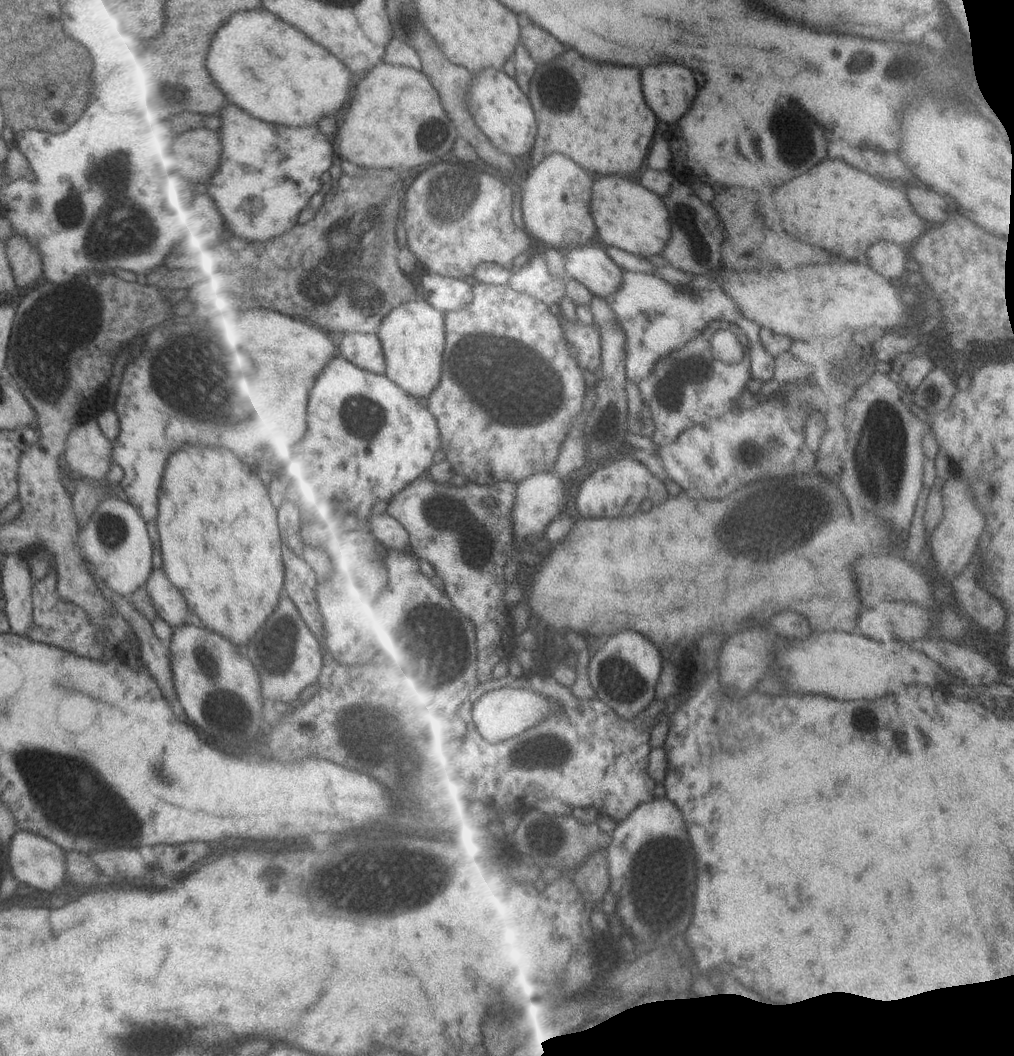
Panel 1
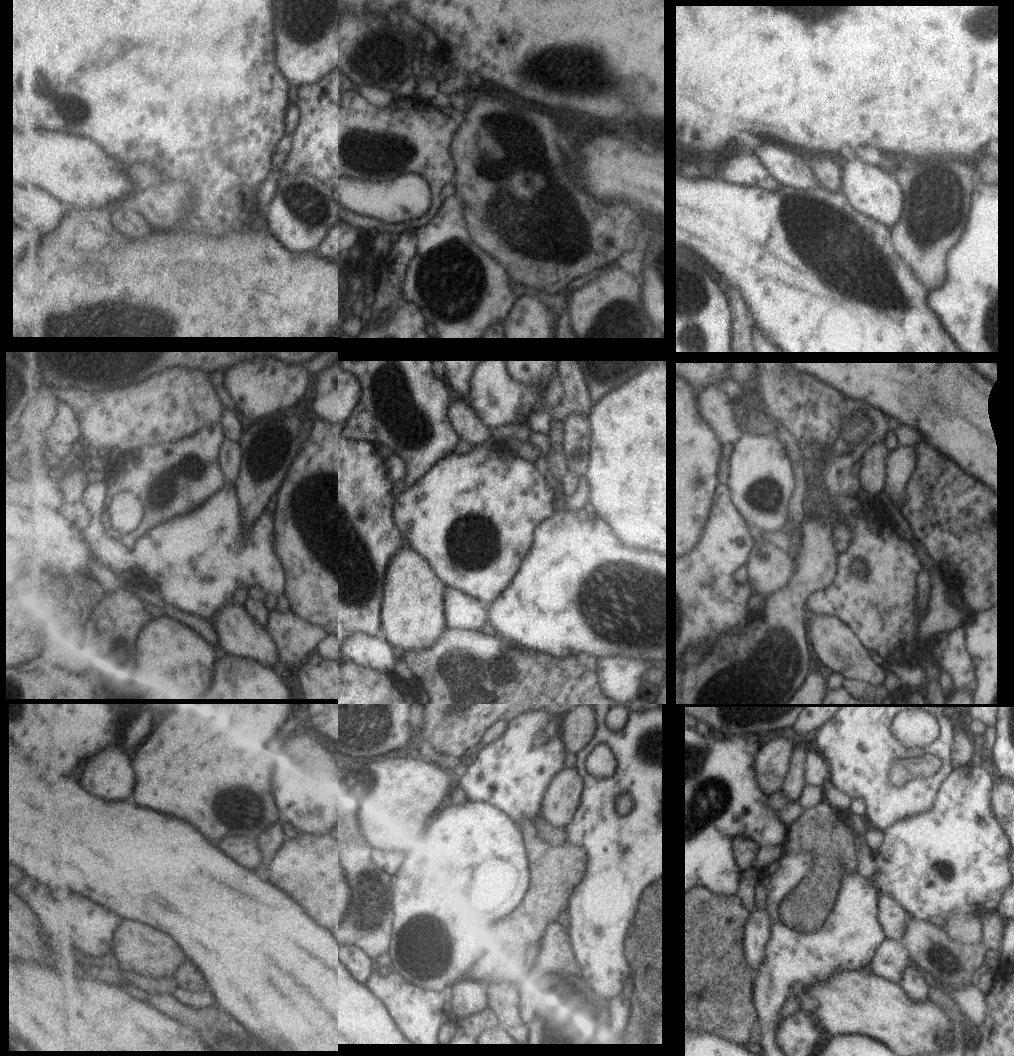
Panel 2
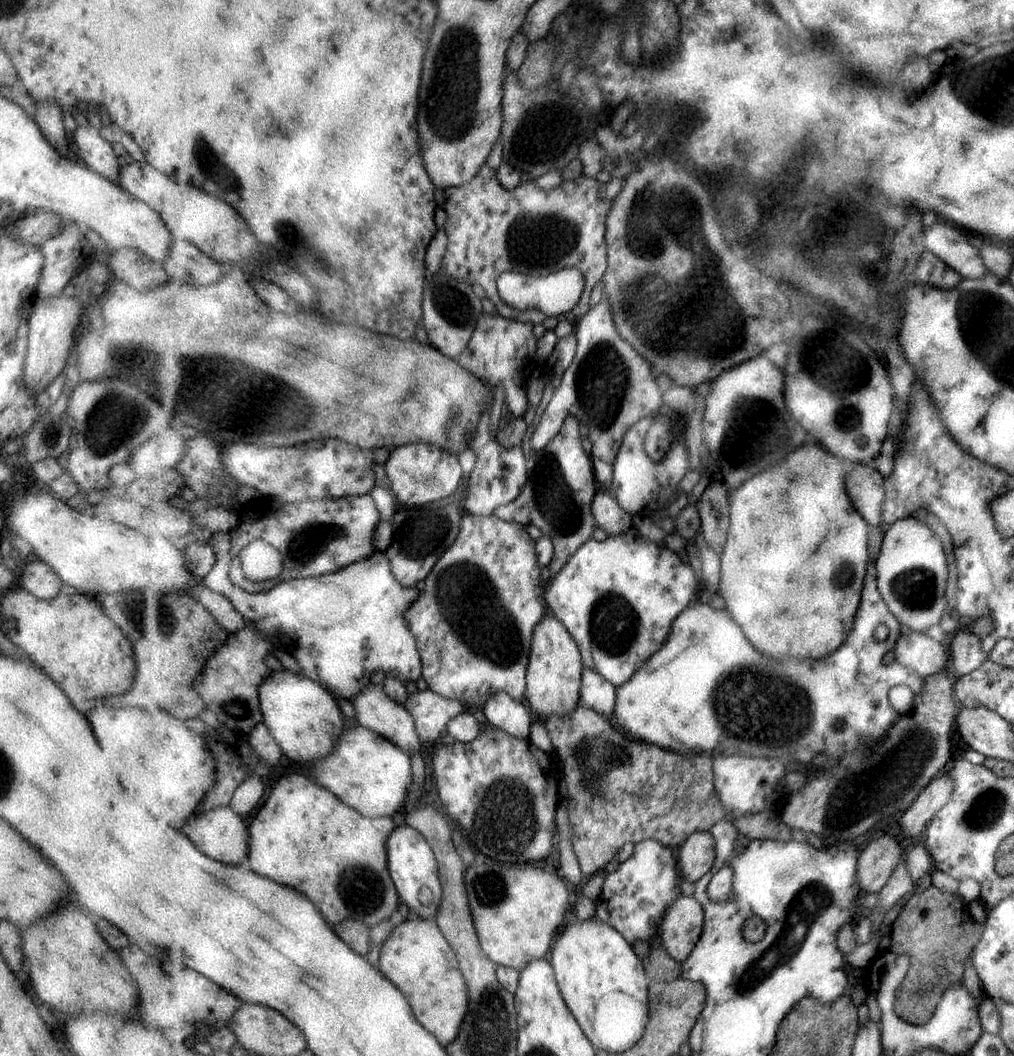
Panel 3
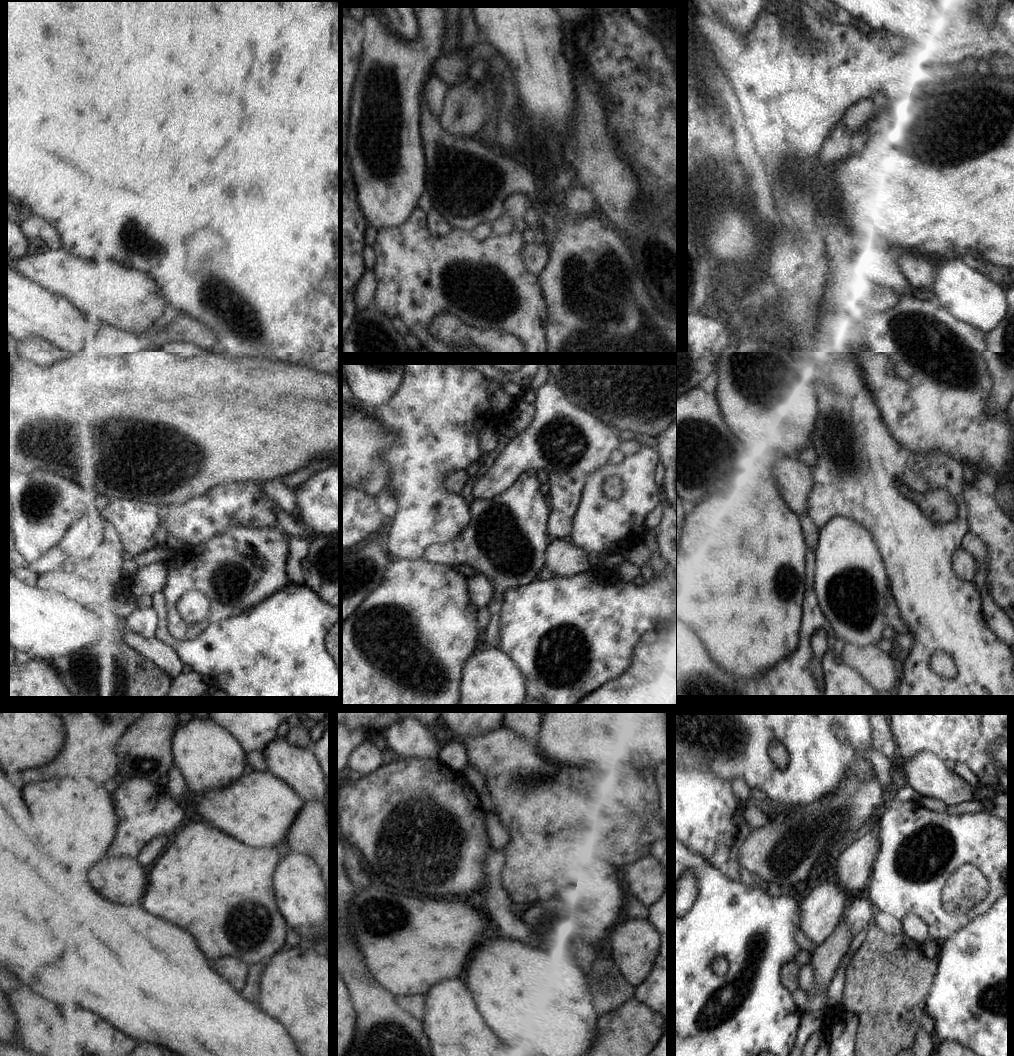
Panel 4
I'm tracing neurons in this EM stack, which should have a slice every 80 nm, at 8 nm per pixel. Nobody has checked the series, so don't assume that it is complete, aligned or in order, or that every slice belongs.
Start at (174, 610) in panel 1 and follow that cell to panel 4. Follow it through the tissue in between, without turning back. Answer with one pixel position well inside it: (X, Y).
(796, 480)

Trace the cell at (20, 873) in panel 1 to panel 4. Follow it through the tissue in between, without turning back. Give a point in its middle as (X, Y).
(971, 297)

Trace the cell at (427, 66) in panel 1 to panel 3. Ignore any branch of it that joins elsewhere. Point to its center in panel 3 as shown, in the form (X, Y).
(489, 1040)

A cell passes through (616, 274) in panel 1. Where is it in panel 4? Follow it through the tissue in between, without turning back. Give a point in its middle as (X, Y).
(298, 765)

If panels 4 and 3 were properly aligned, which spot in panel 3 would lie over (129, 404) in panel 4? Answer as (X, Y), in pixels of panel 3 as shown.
(221, 341)

